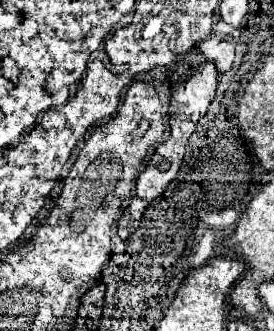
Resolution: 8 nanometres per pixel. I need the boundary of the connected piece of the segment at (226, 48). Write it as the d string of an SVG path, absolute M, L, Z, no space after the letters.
M216 22L214 26L214 34L200 42L200 50L206 56L206 60L214 62L218 72L226 72L234 60L234 48L238 44L238 36L240 32L236 28L232 28L226 22Z

